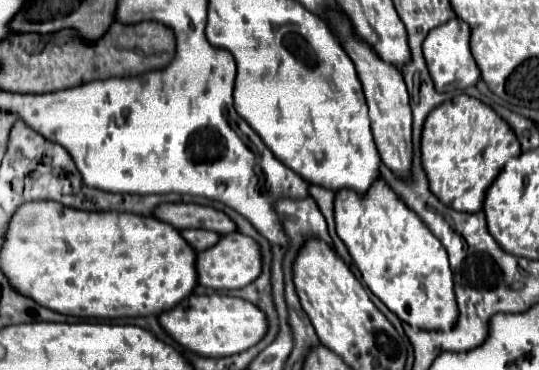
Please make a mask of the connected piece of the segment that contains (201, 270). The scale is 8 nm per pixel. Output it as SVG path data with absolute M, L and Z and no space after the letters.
M229 233L219 239L217 245L211 249L205 249L197 255L197 273L199 273L199 283L211 289L241 289L253 283L263 269L263 259L261 259L261 247L255 239L241 235L241 233Z

